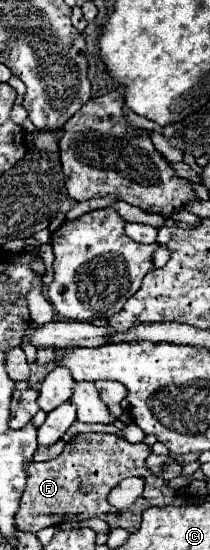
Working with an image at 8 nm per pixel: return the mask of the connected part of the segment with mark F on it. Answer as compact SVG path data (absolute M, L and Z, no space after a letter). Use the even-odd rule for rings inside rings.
M78 433L66 443L64 451L56 459L50 459L44 463L36 463L36 461L28 463L28 467L26 467L28 483L26 483L26 489L20 499L20 509L16 513L16 527L22 531L34 533L52 523L50 521L52 517L48 517L48 515L66 515L66 517L86 515L86 517L104 519L110 525L110 529L124 527L132 533L140 527L142 511L148 509L148 505L164 507L164 505L192 503L192 501L182 499L180 493L170 489L164 479L156 477L154 473L150 473L146 469L144 461L152 453L148 445L130 445L128 441L122 445L120 441L122 441L122 437L108 435L108 433ZM132 475L146 479L144 493L142 493L142 497L138 497L138 501L130 509L118 511L106 503L106 495L110 493L110 489L114 485L118 485L122 479L132 477ZM82 483L90 483L92 491L82 493L80 491Z

